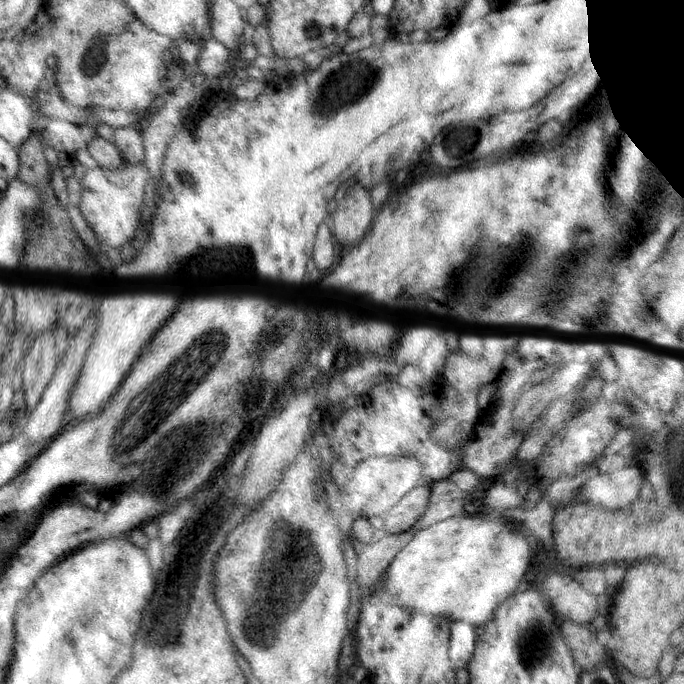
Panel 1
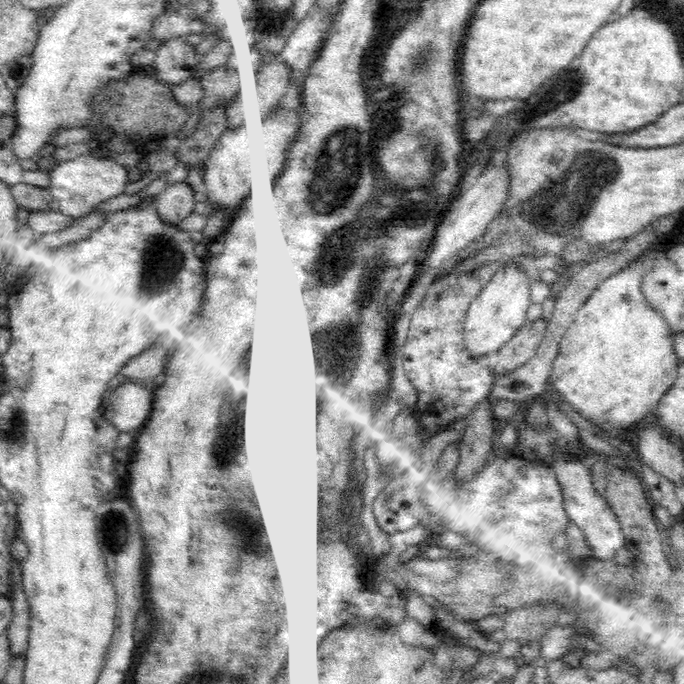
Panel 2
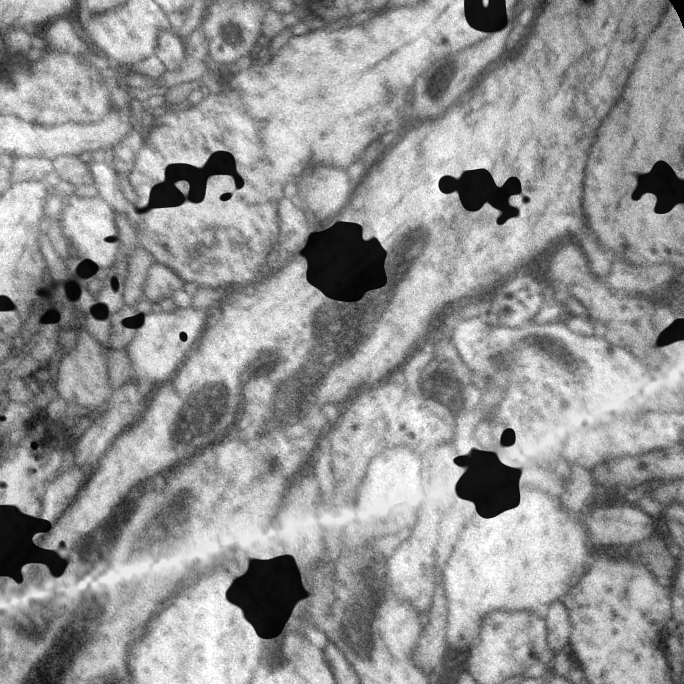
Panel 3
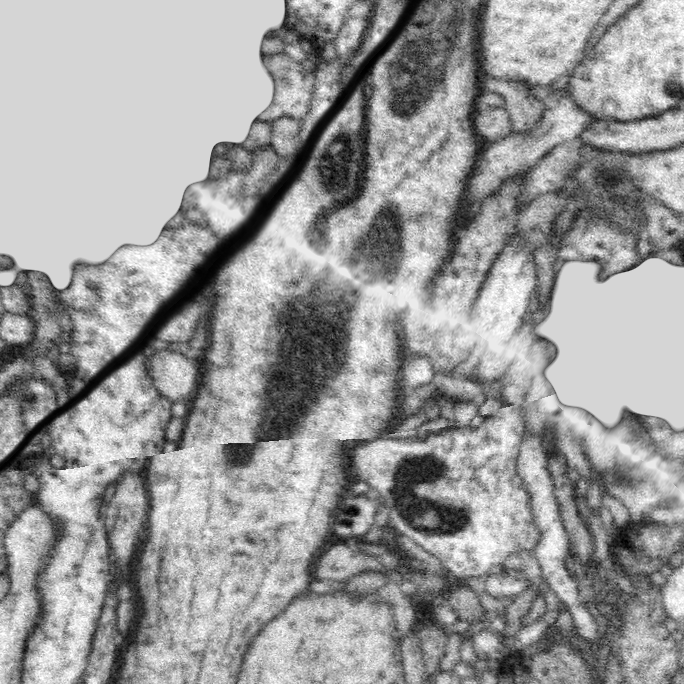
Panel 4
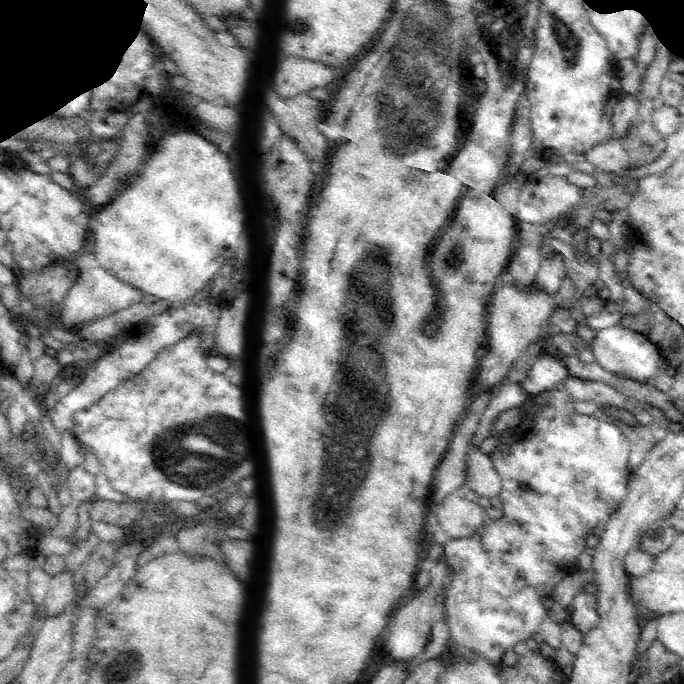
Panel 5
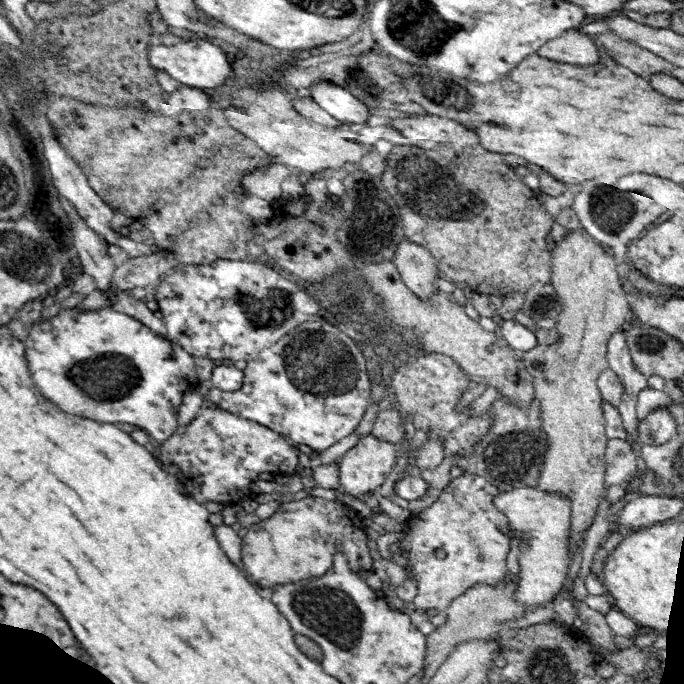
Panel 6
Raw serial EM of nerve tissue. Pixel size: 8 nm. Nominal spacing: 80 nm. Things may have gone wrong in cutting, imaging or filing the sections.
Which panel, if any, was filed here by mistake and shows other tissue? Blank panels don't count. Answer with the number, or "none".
6

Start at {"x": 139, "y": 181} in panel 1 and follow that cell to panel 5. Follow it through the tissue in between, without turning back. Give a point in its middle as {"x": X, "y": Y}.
{"x": 624, "y": 352}

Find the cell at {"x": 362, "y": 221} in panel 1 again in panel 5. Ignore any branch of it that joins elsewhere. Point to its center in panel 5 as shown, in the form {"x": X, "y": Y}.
{"x": 460, "y": 517}

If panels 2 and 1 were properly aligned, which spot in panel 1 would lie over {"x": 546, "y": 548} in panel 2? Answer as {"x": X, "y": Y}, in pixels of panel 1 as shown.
{"x": 624, "y": 433}

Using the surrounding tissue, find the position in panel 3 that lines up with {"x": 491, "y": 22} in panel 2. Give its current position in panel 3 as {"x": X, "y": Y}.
{"x": 172, "y": 621}

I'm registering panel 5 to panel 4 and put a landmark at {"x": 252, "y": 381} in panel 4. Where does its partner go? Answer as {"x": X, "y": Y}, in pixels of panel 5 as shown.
{"x": 383, "y": 476}

